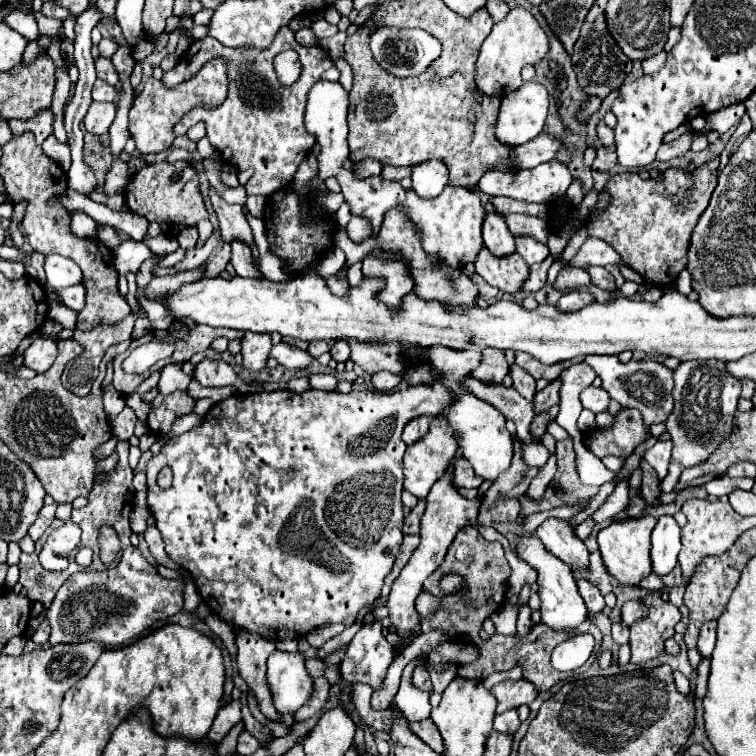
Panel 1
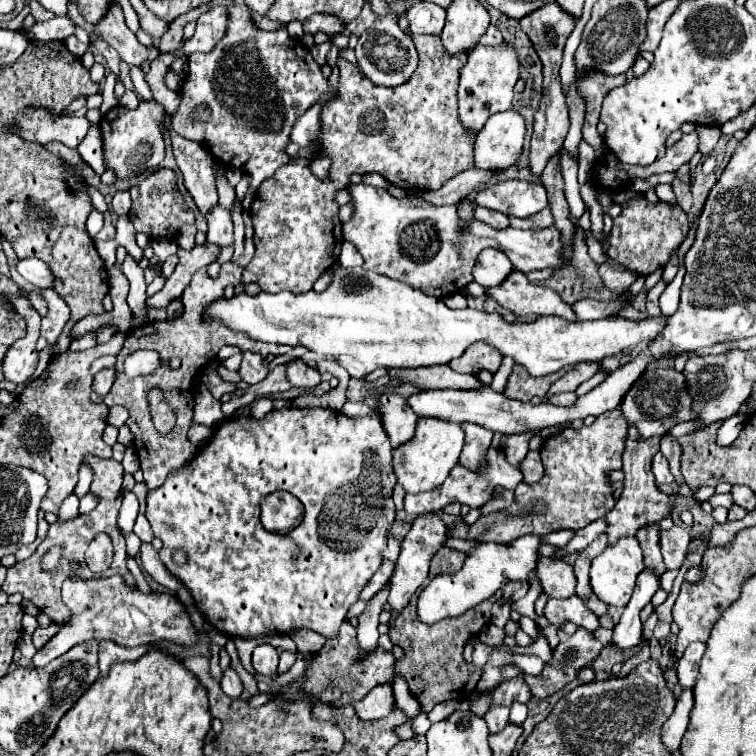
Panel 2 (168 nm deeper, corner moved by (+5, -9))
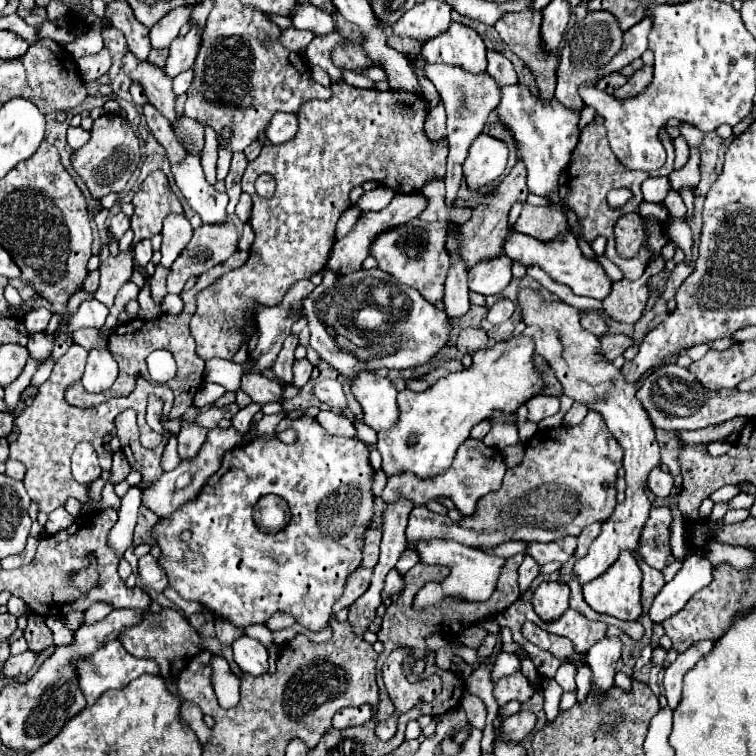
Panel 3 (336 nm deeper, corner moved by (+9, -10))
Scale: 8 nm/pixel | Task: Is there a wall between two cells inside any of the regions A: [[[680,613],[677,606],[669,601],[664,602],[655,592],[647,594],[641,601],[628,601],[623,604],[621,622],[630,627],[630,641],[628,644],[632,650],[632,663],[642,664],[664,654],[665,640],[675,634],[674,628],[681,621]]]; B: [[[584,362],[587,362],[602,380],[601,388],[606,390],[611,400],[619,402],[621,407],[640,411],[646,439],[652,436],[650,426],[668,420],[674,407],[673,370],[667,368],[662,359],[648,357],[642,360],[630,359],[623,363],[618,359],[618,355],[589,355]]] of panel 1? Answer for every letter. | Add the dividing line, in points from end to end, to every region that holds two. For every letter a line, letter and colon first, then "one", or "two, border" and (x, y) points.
A: two, border (642, 601), (647, 608), (648, 613), (646, 617), (634, 621), (629, 626)
B: one

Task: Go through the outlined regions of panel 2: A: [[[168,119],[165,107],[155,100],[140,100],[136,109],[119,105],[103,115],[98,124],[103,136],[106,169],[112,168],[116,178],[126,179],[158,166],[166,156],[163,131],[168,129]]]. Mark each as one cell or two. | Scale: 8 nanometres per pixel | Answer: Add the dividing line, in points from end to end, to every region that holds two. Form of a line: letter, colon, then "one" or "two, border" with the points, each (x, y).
A: one

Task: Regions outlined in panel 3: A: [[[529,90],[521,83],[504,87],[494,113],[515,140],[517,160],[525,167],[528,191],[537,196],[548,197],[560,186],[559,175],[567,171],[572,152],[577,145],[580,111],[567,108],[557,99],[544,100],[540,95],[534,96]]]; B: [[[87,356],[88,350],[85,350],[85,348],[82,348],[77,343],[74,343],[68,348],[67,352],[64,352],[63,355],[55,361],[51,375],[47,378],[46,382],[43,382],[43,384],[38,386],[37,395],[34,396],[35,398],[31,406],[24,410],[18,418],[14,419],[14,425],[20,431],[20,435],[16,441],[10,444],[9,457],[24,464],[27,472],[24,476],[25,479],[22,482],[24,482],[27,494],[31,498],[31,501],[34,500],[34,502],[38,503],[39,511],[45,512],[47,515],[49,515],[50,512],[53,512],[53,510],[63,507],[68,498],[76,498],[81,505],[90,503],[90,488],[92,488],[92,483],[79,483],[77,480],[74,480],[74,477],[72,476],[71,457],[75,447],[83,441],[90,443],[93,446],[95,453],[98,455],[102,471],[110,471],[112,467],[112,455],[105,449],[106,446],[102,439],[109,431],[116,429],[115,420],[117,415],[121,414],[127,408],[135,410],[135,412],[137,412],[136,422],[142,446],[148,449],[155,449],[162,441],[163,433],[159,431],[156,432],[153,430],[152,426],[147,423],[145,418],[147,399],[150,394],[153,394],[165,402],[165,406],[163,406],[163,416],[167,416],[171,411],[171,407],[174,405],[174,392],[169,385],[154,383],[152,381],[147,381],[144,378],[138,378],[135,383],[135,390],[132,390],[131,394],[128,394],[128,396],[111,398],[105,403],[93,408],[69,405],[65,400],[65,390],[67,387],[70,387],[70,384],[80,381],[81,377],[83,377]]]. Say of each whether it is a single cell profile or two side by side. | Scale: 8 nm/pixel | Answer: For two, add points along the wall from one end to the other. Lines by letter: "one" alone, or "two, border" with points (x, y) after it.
A: one
B: one

